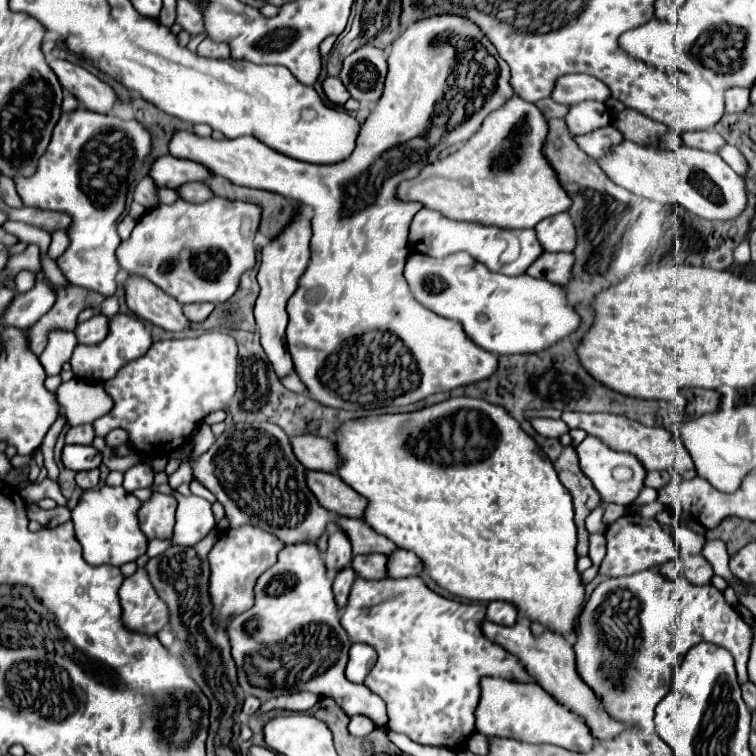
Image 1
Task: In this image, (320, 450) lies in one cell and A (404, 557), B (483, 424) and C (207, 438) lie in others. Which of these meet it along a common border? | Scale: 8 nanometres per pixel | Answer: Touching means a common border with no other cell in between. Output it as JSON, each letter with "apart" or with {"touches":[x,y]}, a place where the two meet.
{"A":"apart","B":{"touches":[335,454]},"C":"apart"}

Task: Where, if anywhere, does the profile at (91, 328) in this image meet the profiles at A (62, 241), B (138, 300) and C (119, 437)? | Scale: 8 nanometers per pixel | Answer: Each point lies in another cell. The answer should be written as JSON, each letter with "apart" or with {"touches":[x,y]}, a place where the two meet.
{"A":"apart","B":"apart","C":"apart"}

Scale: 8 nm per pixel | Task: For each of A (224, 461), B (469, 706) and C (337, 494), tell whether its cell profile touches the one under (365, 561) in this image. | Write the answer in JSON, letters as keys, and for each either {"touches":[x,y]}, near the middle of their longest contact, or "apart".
{"A":{"touches":[371,553]},"B":{"touches":[371,579]},"C":"apart"}

